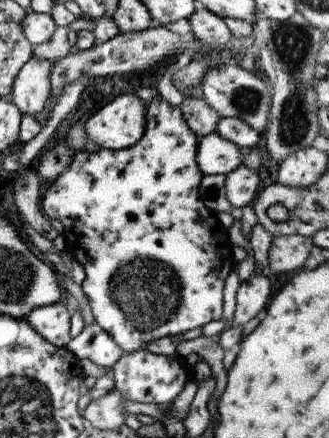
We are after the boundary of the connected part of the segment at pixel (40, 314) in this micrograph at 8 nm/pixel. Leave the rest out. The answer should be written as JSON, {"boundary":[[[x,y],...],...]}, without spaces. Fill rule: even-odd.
{"boundary":[[[62,301],[34,308],[25,320],[47,342],[63,347],[69,342],[69,317]]]}

